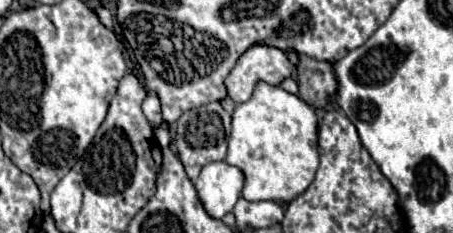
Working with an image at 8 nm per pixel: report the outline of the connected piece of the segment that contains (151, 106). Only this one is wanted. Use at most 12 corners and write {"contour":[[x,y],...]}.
{"contour":[[149,92],[143,112],[153,128],[163,124],[159,98]]}

